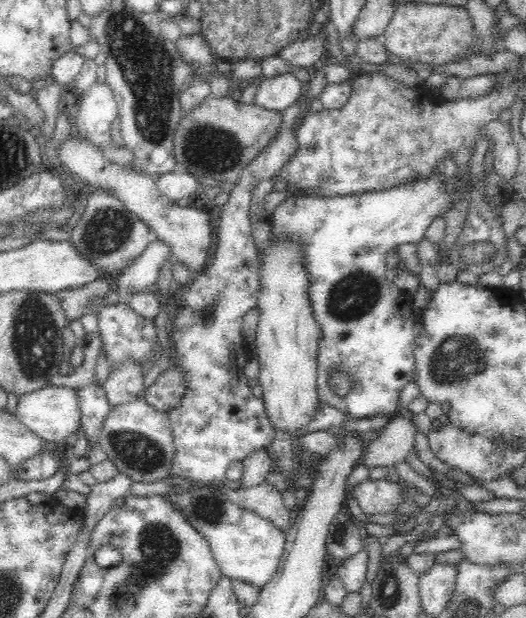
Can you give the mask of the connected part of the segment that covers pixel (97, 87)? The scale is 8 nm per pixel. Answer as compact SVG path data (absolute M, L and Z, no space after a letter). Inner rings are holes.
M96 81L92 87L80 95L78 109L73 115L73 133L99 150L104 149L106 145L114 145L111 130L114 120L119 115L118 111L116 98L108 83Z

